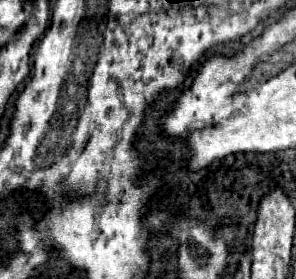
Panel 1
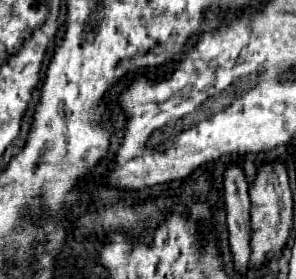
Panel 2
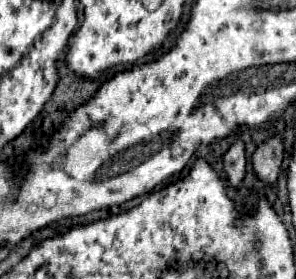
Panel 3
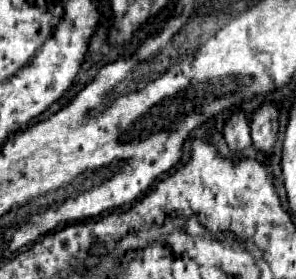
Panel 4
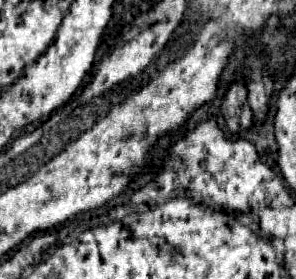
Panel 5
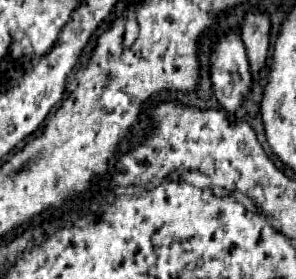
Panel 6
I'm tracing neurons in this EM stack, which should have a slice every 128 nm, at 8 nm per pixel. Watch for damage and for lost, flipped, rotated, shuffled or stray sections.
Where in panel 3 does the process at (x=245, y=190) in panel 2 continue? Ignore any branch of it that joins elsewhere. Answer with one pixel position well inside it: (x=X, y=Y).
(x=235, y=159)

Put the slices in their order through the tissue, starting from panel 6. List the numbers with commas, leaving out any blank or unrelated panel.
6, 5, 4, 3, 2, 1

